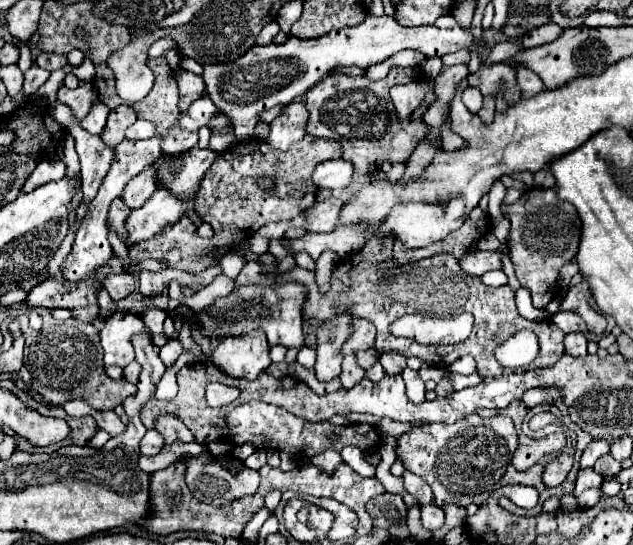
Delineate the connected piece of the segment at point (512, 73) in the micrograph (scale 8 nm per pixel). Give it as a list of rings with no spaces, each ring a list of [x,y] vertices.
[[[496,63],[492,67],[480,67],[474,75],[468,75],[468,83],[478,87],[484,97],[498,93],[500,85],[504,85],[506,103],[516,103],[522,93],[516,83],[516,69],[506,63]]]

